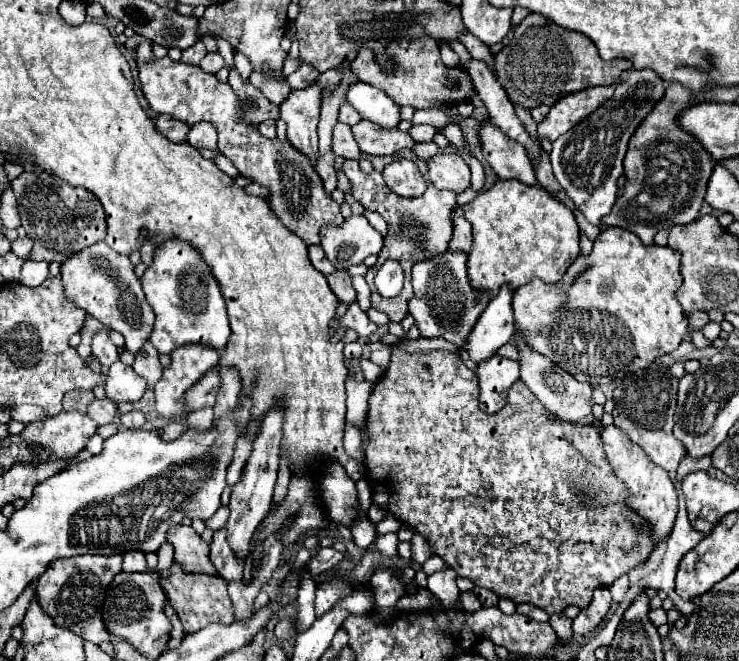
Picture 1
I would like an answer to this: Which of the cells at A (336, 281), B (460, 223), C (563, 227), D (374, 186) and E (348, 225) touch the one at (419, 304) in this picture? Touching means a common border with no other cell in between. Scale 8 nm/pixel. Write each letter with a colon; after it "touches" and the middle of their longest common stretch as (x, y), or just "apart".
A: apart
B: touches (457, 251)
C: touches (470, 281)
D: touches (431, 258)
E: apart

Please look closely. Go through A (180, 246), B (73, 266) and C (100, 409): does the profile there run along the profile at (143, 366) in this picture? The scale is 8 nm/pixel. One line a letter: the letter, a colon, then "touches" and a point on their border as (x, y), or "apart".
A: touches (154, 347)
B: touches (142, 348)
C: apart

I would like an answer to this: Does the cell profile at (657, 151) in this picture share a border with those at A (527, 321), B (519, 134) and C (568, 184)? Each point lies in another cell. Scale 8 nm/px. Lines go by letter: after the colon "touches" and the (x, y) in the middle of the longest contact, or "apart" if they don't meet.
A: touches (631, 231)
B: apart
C: touches (637, 126)

